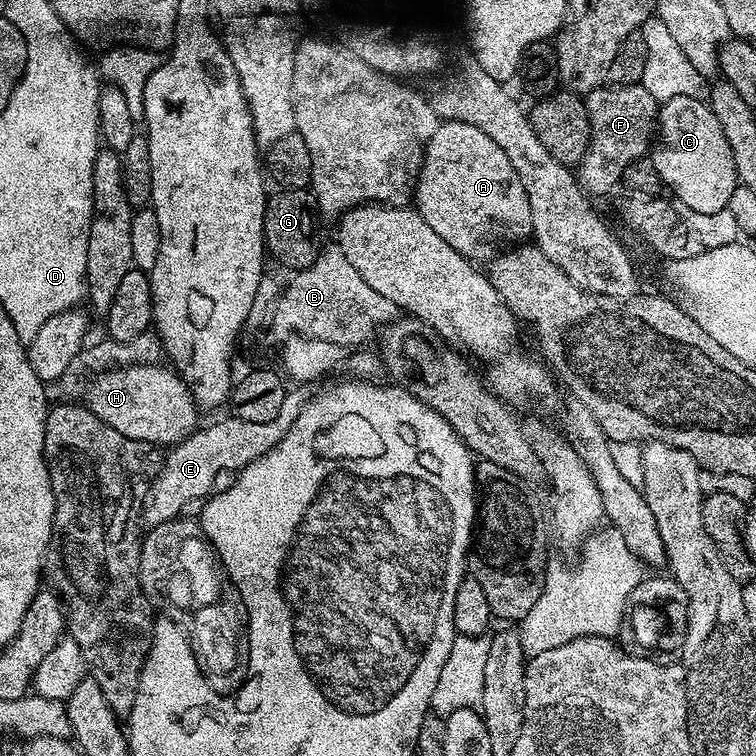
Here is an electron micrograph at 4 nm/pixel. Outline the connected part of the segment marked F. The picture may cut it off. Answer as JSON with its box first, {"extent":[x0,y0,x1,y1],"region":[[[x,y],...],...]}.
{"extent":[578,83,658,197],"region":[[[641,83],[601,86],[584,96],[586,114],[592,137],[584,159],[578,165],[581,188],[593,197],[608,192],[620,184],[630,162],[649,155],[658,124],[658,101]]]}

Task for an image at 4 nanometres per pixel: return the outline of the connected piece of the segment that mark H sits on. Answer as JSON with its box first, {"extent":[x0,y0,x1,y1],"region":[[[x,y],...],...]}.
{"extent":[86,363,198,446],"region":[[[163,363],[130,364],[102,372],[88,388],[86,407],[106,426],[134,438],[138,442],[157,446],[180,444],[198,428],[198,405],[188,384],[179,372]]]}

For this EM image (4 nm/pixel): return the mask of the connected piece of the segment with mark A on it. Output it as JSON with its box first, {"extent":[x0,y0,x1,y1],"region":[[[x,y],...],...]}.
{"extent":[414,120,532,262],"region":[[[445,120],[434,130],[434,138],[430,138],[424,151],[420,177],[416,179],[414,207],[434,234],[446,238],[458,254],[473,262],[491,261],[505,246],[527,241],[532,236],[530,198],[526,198],[526,186],[522,186],[522,178],[518,178],[518,170],[510,166],[506,150],[502,150],[490,134],[482,134],[478,126],[466,122]]]}

